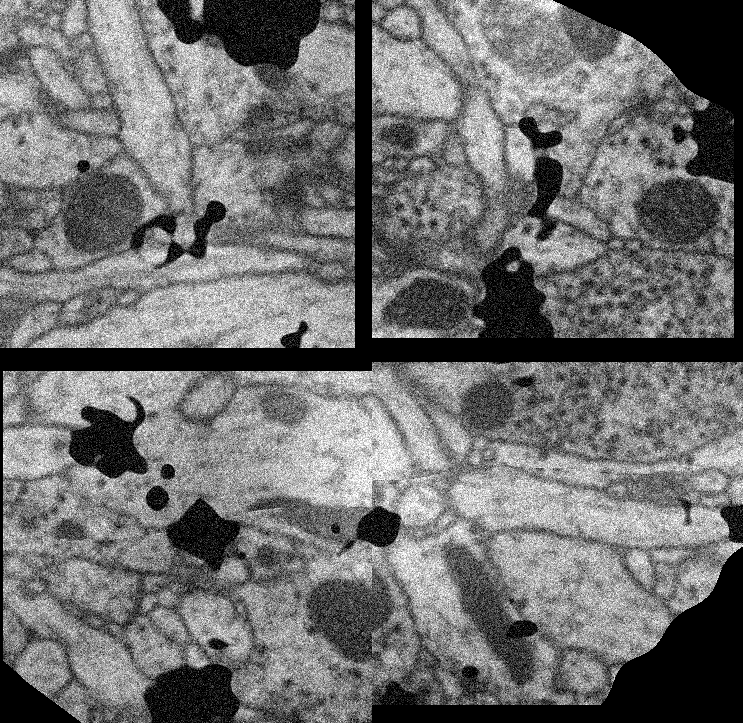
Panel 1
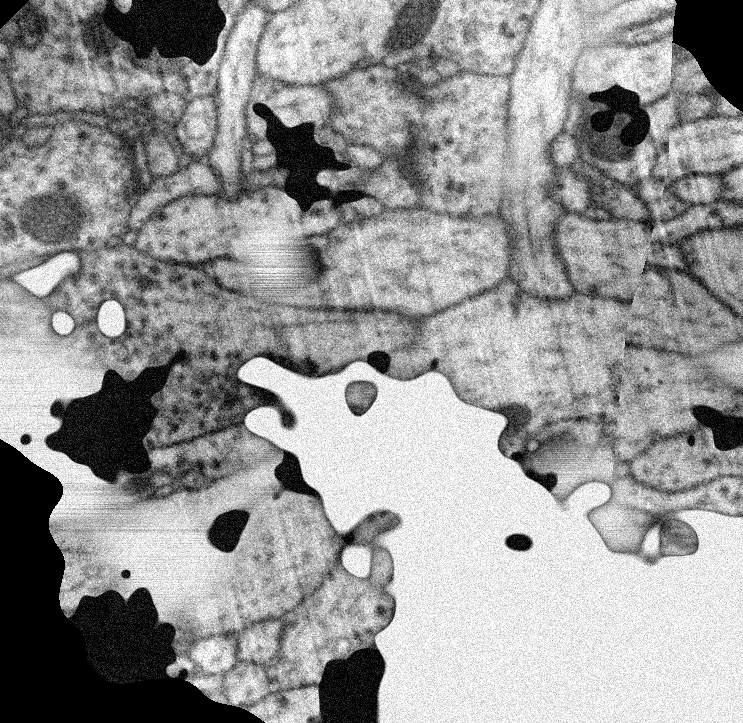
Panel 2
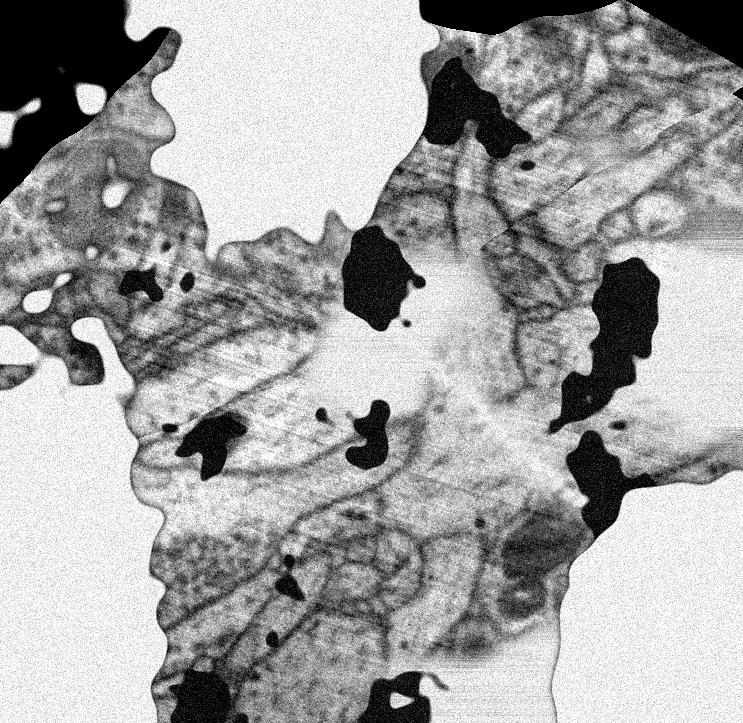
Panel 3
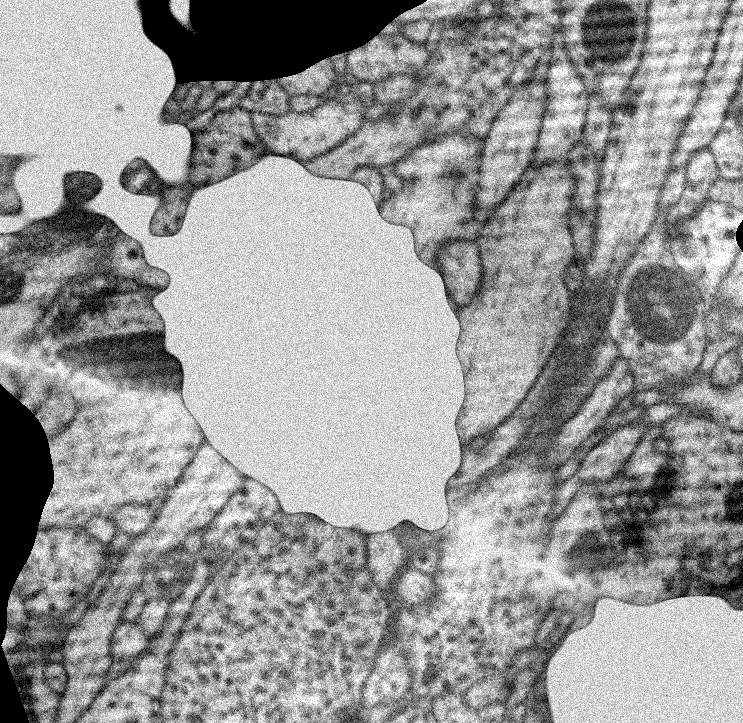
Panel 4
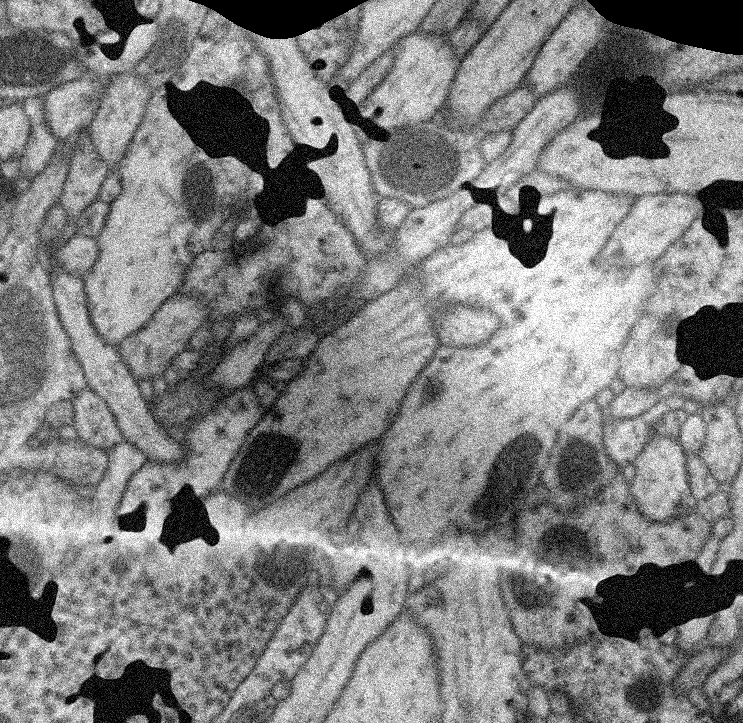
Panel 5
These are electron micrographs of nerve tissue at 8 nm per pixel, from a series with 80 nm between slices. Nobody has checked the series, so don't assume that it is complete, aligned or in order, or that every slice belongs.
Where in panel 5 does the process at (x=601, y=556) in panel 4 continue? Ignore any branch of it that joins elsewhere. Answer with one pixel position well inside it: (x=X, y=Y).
(x=148, y=354)

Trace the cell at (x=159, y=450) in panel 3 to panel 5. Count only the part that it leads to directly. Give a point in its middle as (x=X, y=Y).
(x=219, y=510)

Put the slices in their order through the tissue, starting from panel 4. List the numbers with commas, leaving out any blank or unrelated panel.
4, 1, 5, 2, 3

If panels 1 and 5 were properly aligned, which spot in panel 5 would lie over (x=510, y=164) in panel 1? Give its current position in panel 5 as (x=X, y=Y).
(x=114, y=423)

